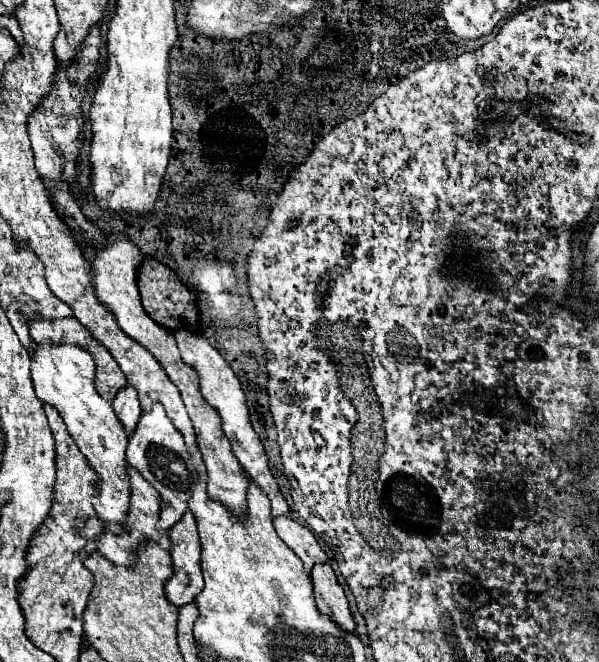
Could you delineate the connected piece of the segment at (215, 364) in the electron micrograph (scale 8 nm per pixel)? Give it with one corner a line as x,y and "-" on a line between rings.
177,330
175,332
175,340
181,352
181,358
185,360
185,364
189,364
197,376
199,376
199,388
201,388
201,396
205,398
207,404
211,404
213,408
217,408
217,414
221,418
221,428
227,434
227,440
231,442
233,454
237,456
237,460
241,462
241,466
247,470
247,474
259,484
259,488
269,496
271,500
271,508
273,508
273,516
287,516
289,514
289,506
283,498
283,494
279,492
279,486
267,466
267,456
263,450
263,444
259,440
259,436
255,434
255,430
251,428
249,422
249,410
245,404
245,394
241,390
241,384
237,380
237,376
233,374
233,370
225,364
223,356
199,334
193,334
189,330

